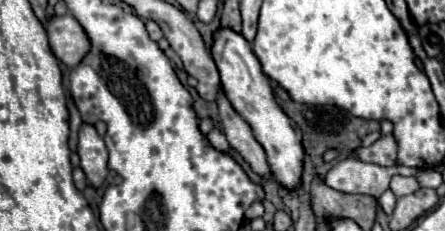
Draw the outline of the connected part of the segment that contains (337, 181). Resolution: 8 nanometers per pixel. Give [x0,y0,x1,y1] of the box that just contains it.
[324,158,418,195]

